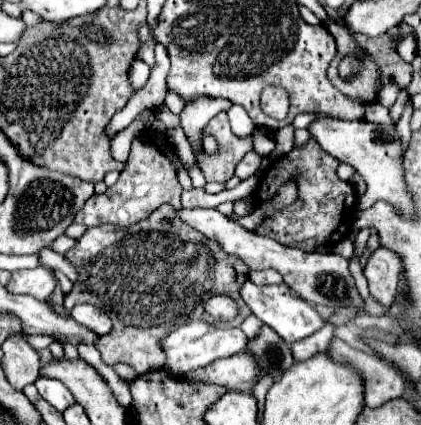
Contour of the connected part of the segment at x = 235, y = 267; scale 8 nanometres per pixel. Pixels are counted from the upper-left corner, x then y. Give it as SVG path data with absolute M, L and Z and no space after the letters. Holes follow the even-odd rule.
M165 204L163 208L157 208L147 220L133 224L131 228L119 228L113 224L107 226L93 226L87 228L87 232L77 240L75 248L65 254L73 264L77 262L79 270L79 282L73 286L73 290L65 296L65 308L73 308L81 302L93 304L97 308L103 308L113 318L113 330L99 340L97 350L101 352L101 360L109 366L115 366L119 362L129 364L137 374L161 368L165 364L165 352L161 348L161 338L167 336L173 328L185 324L187 320L207 320L207 316L199 308L203 302L215 294L229 294L239 304L239 316L233 322L221 322L221 328L225 326L239 326L247 316L251 316L251 310L245 308L245 302L239 294L241 286L249 278L249 266L239 260L239 256L231 256L219 248L213 240L203 236L201 232L193 230L191 226L183 224L179 218L175 220L175 210ZM169 218L169 224L163 224L161 220Z

